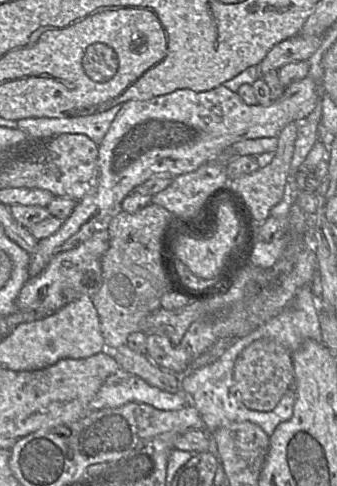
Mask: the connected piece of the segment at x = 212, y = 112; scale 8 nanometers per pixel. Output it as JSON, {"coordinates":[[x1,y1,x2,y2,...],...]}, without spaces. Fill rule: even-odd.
{"coordinates":[[309,76,305,78,295,81,287,86,284,90,284,94,276,101,273,101,269,106,262,105,247,105,242,99,239,97,237,92,232,92,228,88,226,88,223,84,220,86,202,92,196,92,191,89,178,89,172,93,157,96,151,98,149,100,131,100,122,104,121,109,118,114,114,118,111,123,106,135,102,139,101,143,98,145,98,168,99,175,97,179,97,183,95,187,81,200,77,201,77,204,71,213,71,215,63,221,62,226,59,230,51,235,48,238,38,240,38,244,33,253,30,254,30,260,28,265,28,274,30,278,34,278,38,276,45,267,49,264,49,262,59,253,71,250,79,246,82,242,90,238,94,233,100,231,101,229,107,229,109,222,122,210,122,202,132,191,136,189,139,185,143,184,149,178,153,176,161,176,161,177,176,177,182,174,186,174,189,172,193,172,197,170,202,165,207,162,213,162,217,159,219,154,221,154,225,149,233,145,234,143,247,140,247,139,257,139,263,137,277,137,281,130,287,126,289,123,294,121,302,121,304,120,316,107,318,102,318,86,313,81,313,79]]}

